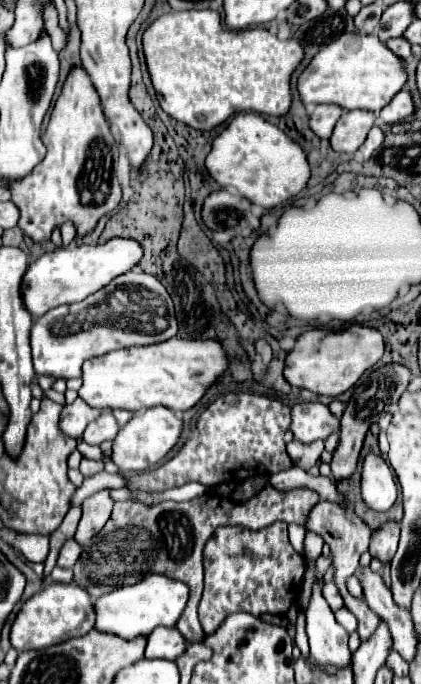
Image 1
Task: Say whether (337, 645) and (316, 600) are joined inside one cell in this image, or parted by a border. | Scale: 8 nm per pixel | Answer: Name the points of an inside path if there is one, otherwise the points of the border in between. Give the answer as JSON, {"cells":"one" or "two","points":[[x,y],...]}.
{"cells":"one","points":[[327,624]]}

